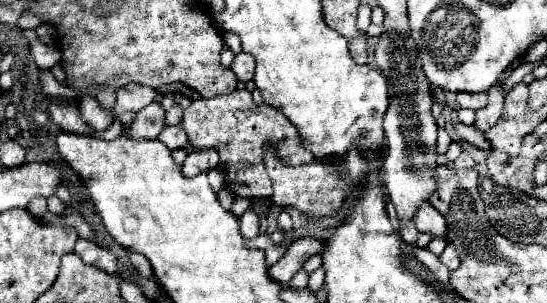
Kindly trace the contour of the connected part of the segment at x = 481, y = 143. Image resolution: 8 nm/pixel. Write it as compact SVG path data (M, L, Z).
M455 112L450 115L450 121L453 126L455 126L455 132L457 132L457 136L459 136L461 140L465 140L465 142L469 142L469 144L473 144L473 146L477 146L477 148L481 148L481 150L489 150L489 148L491 148L491 144L485 140L485 136L483 136L481 132L477 132L473 126L461 124L461 122L457 120L457 114L455 114Z

